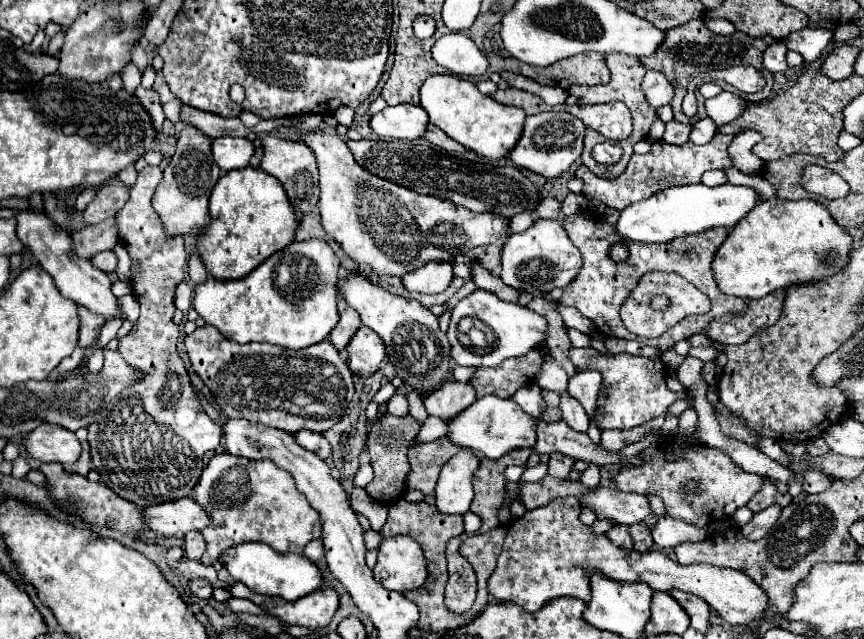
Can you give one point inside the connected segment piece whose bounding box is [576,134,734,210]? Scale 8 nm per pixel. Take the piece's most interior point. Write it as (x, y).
(665, 165)

